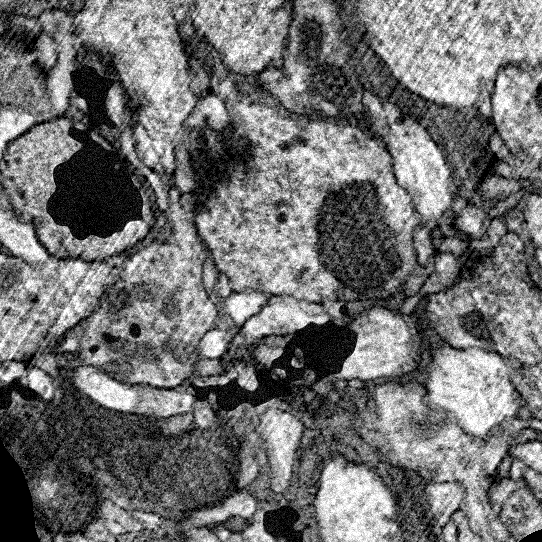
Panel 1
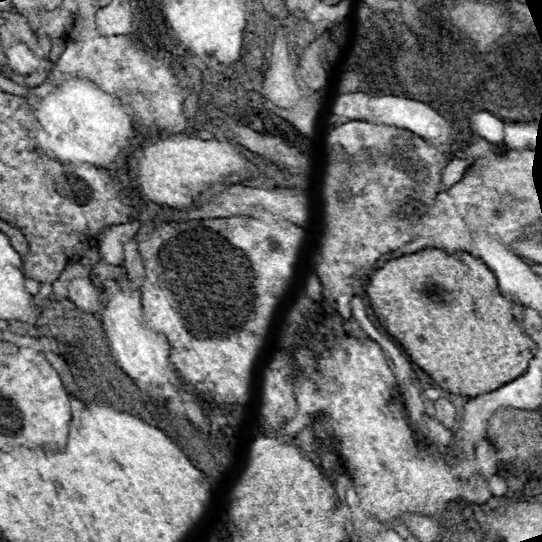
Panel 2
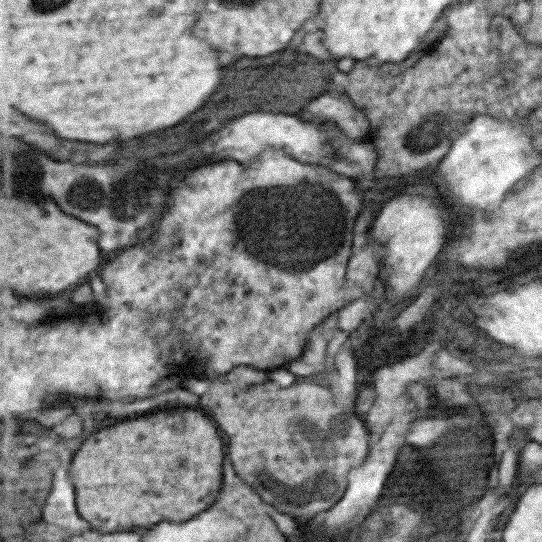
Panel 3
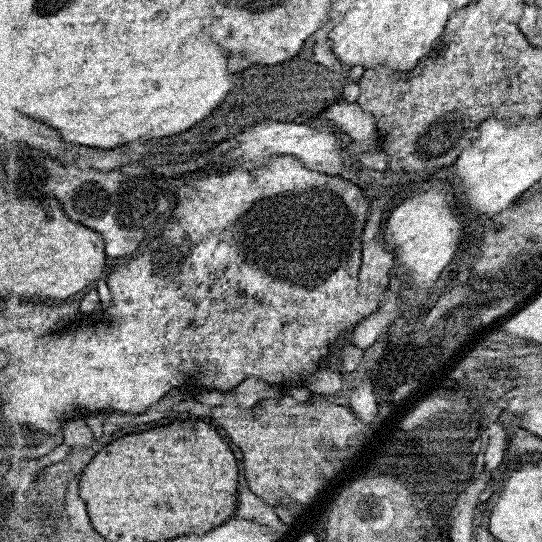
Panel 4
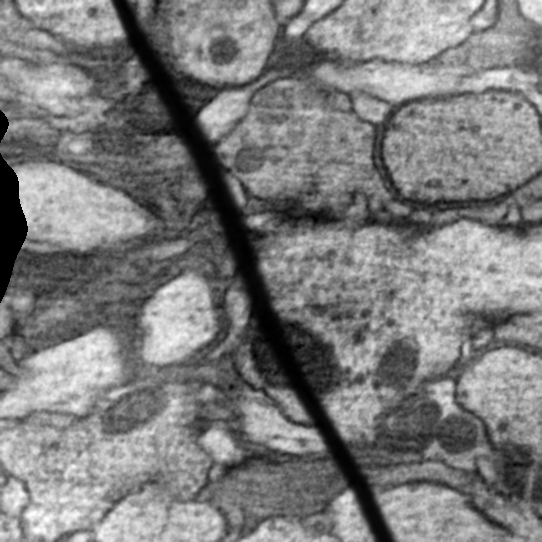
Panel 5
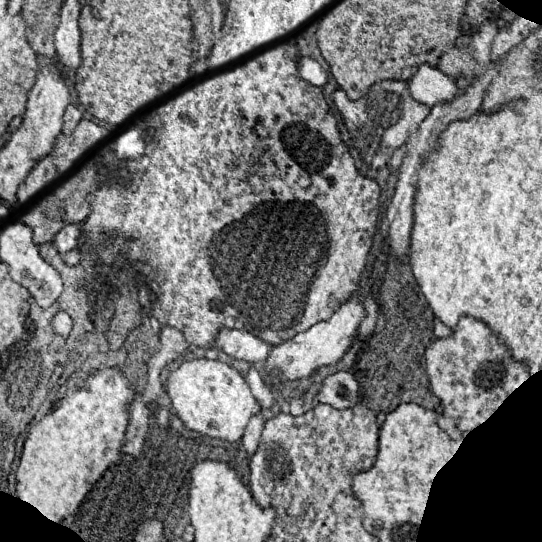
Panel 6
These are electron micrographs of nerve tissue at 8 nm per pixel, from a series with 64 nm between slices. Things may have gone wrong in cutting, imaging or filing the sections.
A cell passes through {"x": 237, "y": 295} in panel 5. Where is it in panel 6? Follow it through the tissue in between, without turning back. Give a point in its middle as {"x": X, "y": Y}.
{"x": 236, "y": 344}

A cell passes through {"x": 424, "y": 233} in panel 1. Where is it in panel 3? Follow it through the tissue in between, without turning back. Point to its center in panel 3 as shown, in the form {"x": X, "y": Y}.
{"x": 343, "y": 167}

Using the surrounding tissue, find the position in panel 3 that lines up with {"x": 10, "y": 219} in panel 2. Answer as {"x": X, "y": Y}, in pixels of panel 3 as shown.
{"x": 414, "y": 70}

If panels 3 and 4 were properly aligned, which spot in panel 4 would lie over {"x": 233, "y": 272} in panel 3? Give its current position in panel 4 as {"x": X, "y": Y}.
{"x": 244, "y": 283}

